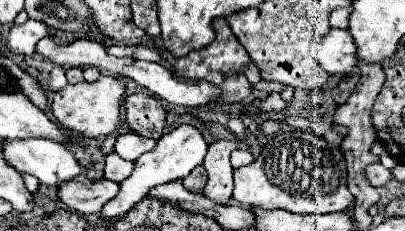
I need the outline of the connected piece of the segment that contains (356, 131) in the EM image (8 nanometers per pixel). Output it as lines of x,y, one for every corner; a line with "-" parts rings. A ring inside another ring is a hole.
361,61
357,67
359,67
359,73
361,73
361,79
359,79
355,91
351,93
349,103
337,107
335,109
335,117
333,117
333,123
345,125
349,129
349,135
341,143
341,151
343,151
343,155
345,155
347,161
353,159
353,157
361,157
361,155
369,153
371,145
377,139
377,135
373,135
373,125
371,125
369,115
371,115
371,107
373,107
373,103
377,99
377,93
381,91
381,87
385,83
385,73
383,73
383,69
381,69
379,63
365,63
365,61

